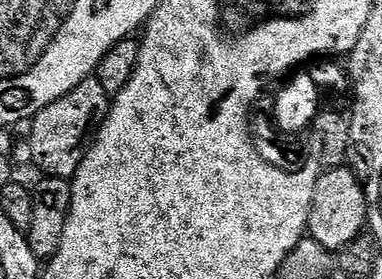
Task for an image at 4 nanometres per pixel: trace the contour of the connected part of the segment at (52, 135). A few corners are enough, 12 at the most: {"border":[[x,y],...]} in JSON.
{"border":[[95,75],[31,118],[39,172],[75,177],[110,94]]}

